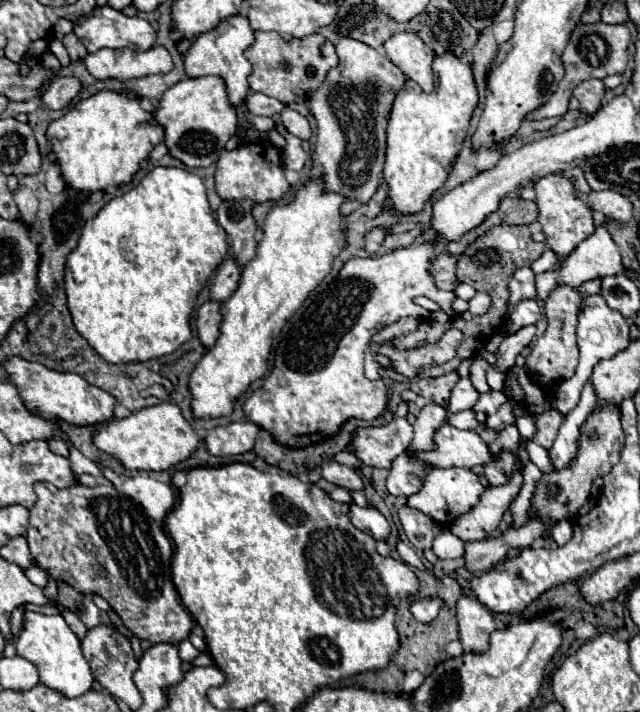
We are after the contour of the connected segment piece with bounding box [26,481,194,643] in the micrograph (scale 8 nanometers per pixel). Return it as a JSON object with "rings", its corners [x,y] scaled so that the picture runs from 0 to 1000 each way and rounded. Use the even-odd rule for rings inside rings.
{"rings":[[[59,676],[53,678],[53,690],[59,704],[47,715],[47,740],[41,757],[59,796],[75,802],[88,816],[106,819],[128,836],[163,838],[188,864],[194,878],[219,897],[231,897],[238,903],[281,903],[297,895],[303,869],[281,847],[266,813],[269,760],[259,754],[253,740],[228,723],[222,709],[184,692],[175,678],[159,678],[144,687],[119,678],[116,684],[91,687],[78,678]]]}

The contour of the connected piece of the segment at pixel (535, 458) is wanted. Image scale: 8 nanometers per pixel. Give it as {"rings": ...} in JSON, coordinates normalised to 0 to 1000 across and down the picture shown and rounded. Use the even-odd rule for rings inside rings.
{"rings":[[[825,619],[822,631],[825,631],[825,639],[828,639],[828,647],[831,647],[847,664],[863,664],[863,662],[866,662],[866,653],[863,653],[863,647],[859,647],[856,631],[850,631],[850,628],[844,628],[844,625],[834,625],[834,619]]]}

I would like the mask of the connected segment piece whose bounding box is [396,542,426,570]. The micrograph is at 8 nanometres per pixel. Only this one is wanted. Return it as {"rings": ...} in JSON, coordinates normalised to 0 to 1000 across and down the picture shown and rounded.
{"rings":[[[622,761],[619,771],[627,785],[633,787],[633,791],[638,791],[641,795],[650,796],[655,801],[666,801],[666,796],[661,794],[659,788],[645,772],[645,770],[641,770],[630,761]]]}

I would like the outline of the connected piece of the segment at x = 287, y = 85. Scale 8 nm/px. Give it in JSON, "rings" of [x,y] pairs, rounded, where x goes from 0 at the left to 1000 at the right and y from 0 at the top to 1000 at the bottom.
{"rings":[[[400,44],[400,55],[388,69],[388,83],[397,94],[394,105],[388,108],[394,128],[438,139],[441,145],[466,142],[472,147],[484,142],[488,131],[506,114],[506,105],[528,88],[525,69],[506,49],[488,46],[472,55],[447,58],[431,44]]]}

